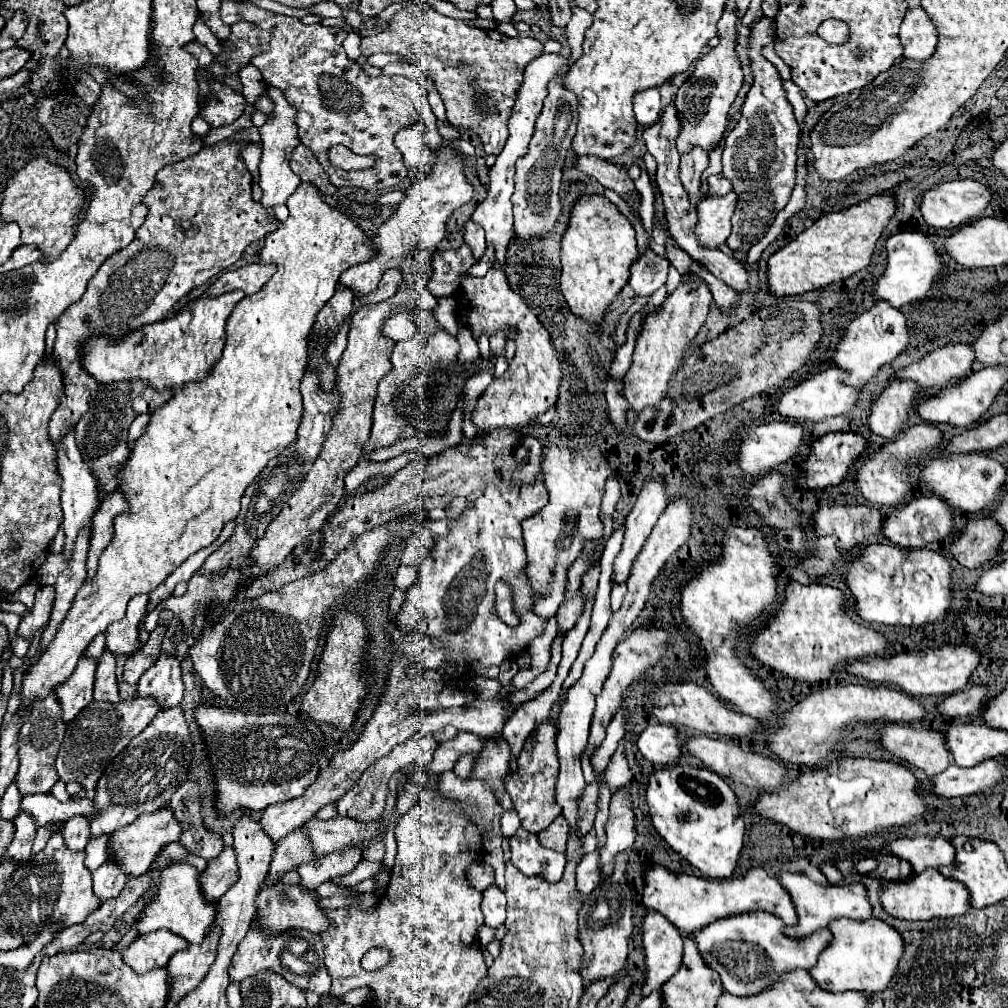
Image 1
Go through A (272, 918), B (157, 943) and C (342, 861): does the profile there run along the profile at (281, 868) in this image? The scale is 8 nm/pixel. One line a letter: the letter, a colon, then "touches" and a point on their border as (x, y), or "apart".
A: touches (273, 884)
B: apart
C: touches (306, 863)

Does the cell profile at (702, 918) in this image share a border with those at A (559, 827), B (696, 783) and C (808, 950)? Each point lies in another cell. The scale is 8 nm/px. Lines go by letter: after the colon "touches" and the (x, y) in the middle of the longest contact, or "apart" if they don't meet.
A: apart
B: touches (715, 877)
C: touches (739, 914)

